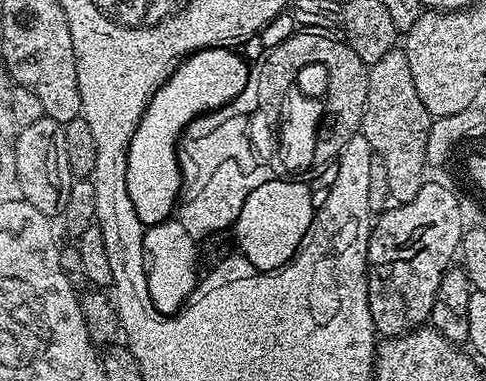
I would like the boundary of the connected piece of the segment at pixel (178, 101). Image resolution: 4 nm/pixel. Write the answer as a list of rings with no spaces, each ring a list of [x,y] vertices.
[[[210,47],[187,56],[169,81],[153,95],[142,114],[141,123],[129,143],[125,180],[133,208],[143,226],[156,225],[173,214],[182,183],[178,141],[194,112],[211,111],[226,102],[226,55],[231,51],[228,47]]]

